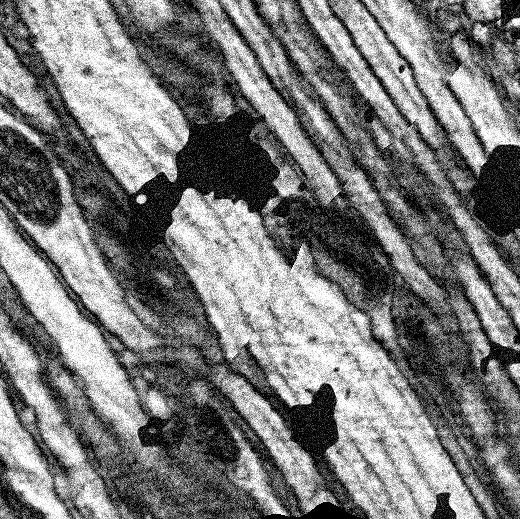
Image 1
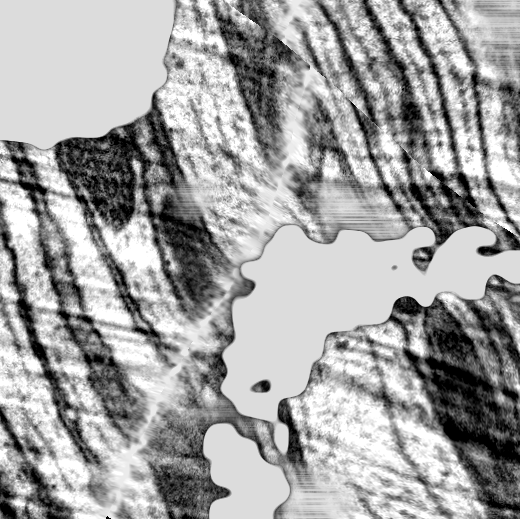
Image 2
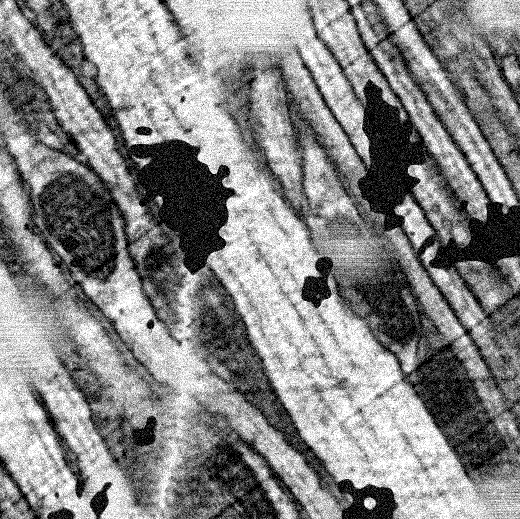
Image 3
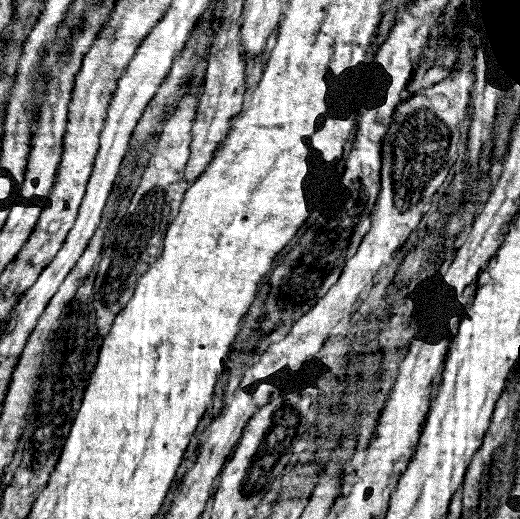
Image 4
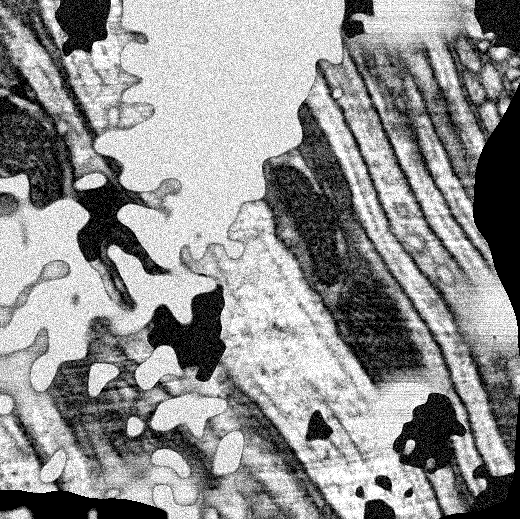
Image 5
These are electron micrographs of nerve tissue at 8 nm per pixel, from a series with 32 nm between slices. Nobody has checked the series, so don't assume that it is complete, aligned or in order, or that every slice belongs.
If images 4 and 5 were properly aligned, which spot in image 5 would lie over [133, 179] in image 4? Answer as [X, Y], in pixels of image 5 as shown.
[313, 156]

